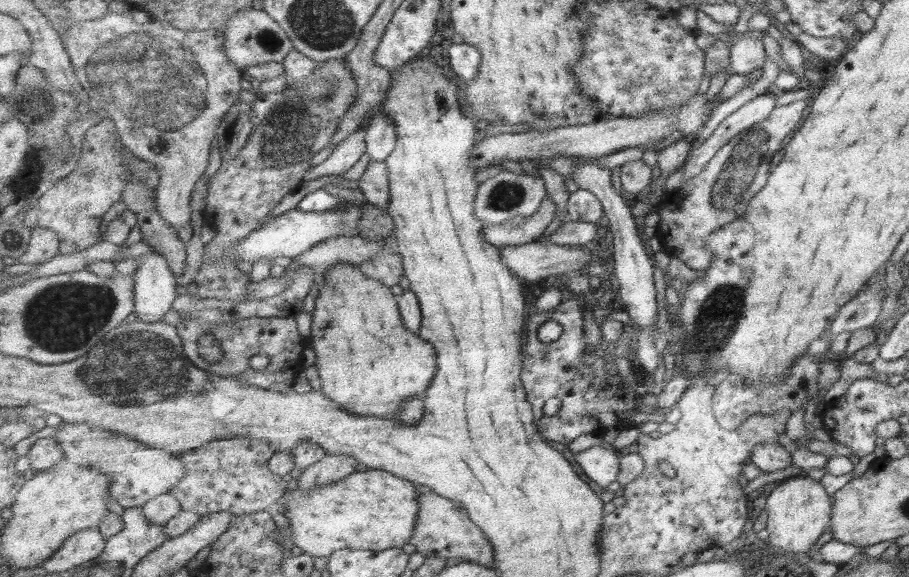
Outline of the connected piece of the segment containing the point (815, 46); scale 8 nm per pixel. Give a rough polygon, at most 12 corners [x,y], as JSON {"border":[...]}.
{"border":[[862,32],[845,39],[801,33],[793,40],[813,56],[835,60]]}

